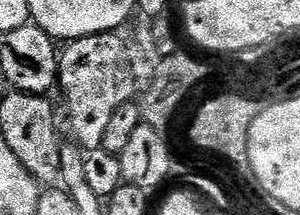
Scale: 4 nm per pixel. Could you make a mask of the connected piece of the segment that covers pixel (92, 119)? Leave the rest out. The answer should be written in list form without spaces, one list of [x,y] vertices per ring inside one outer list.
[[[105,32],[69,41],[61,49],[58,61],[58,84],[66,99],[66,116],[70,119],[73,143],[86,152],[102,146],[104,129],[119,106],[134,100],[134,68],[126,53],[121,35]]]

